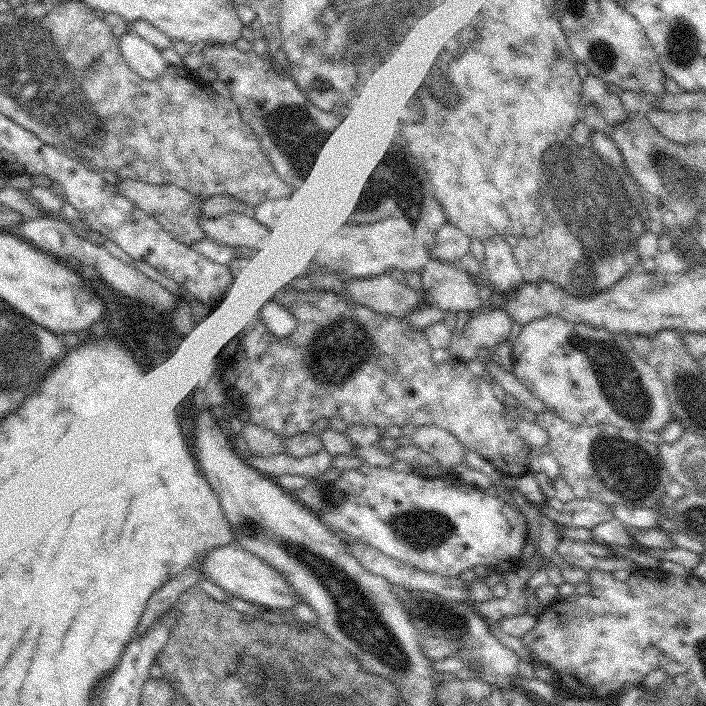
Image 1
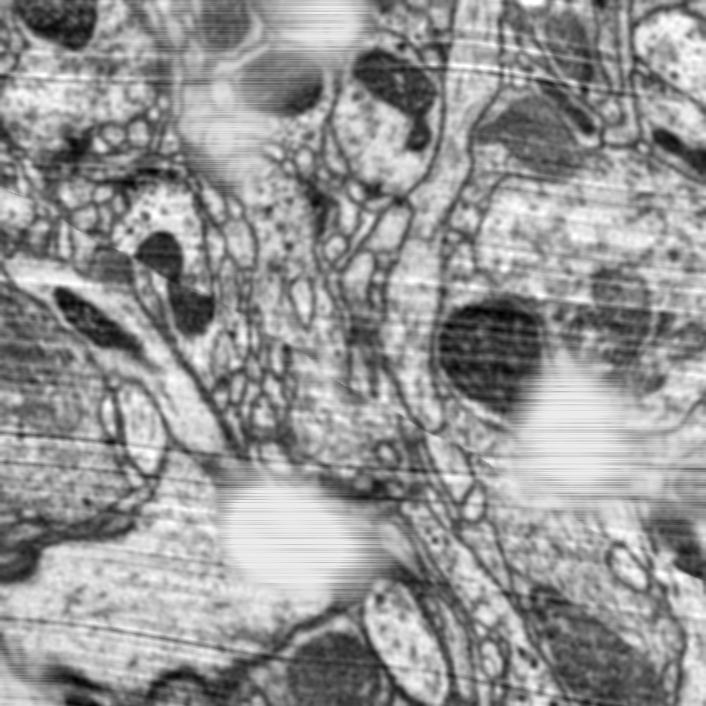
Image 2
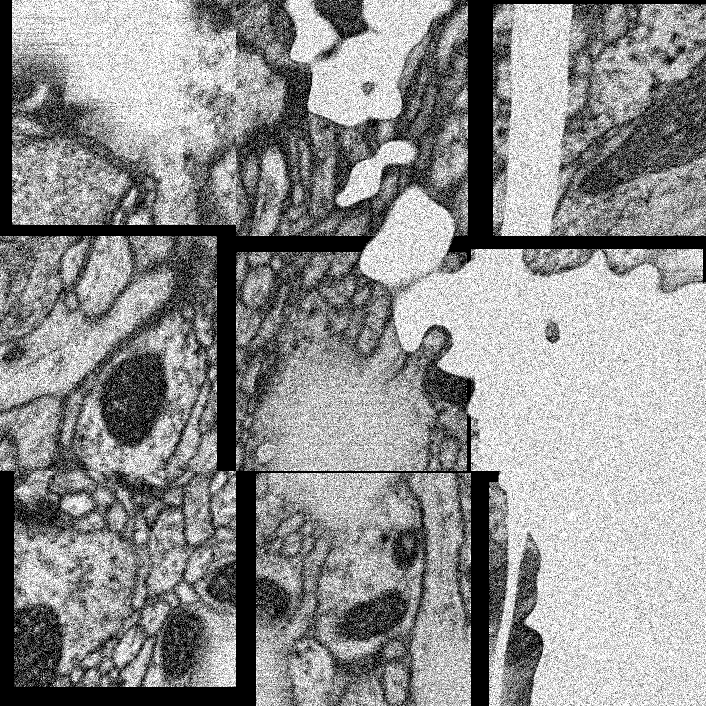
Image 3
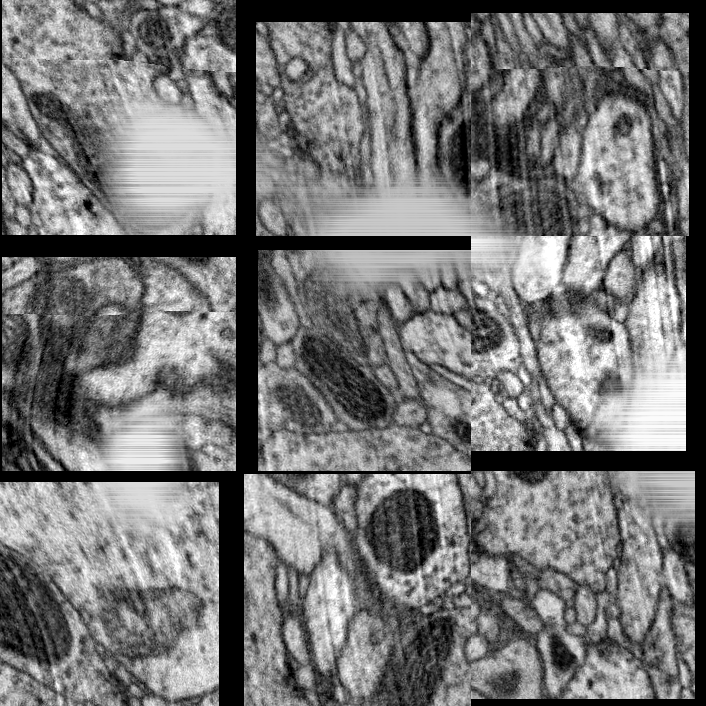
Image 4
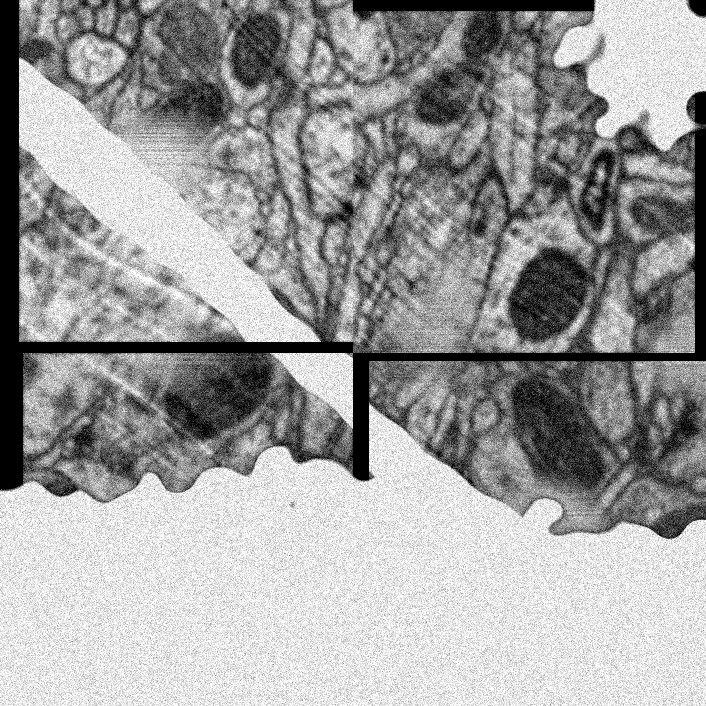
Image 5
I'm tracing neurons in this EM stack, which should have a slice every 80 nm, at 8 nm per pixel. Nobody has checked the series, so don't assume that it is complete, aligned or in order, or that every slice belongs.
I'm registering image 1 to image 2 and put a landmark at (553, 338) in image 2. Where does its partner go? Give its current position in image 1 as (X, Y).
(399, 137)

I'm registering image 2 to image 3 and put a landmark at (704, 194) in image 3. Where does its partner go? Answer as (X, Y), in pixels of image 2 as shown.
(642, 603)

